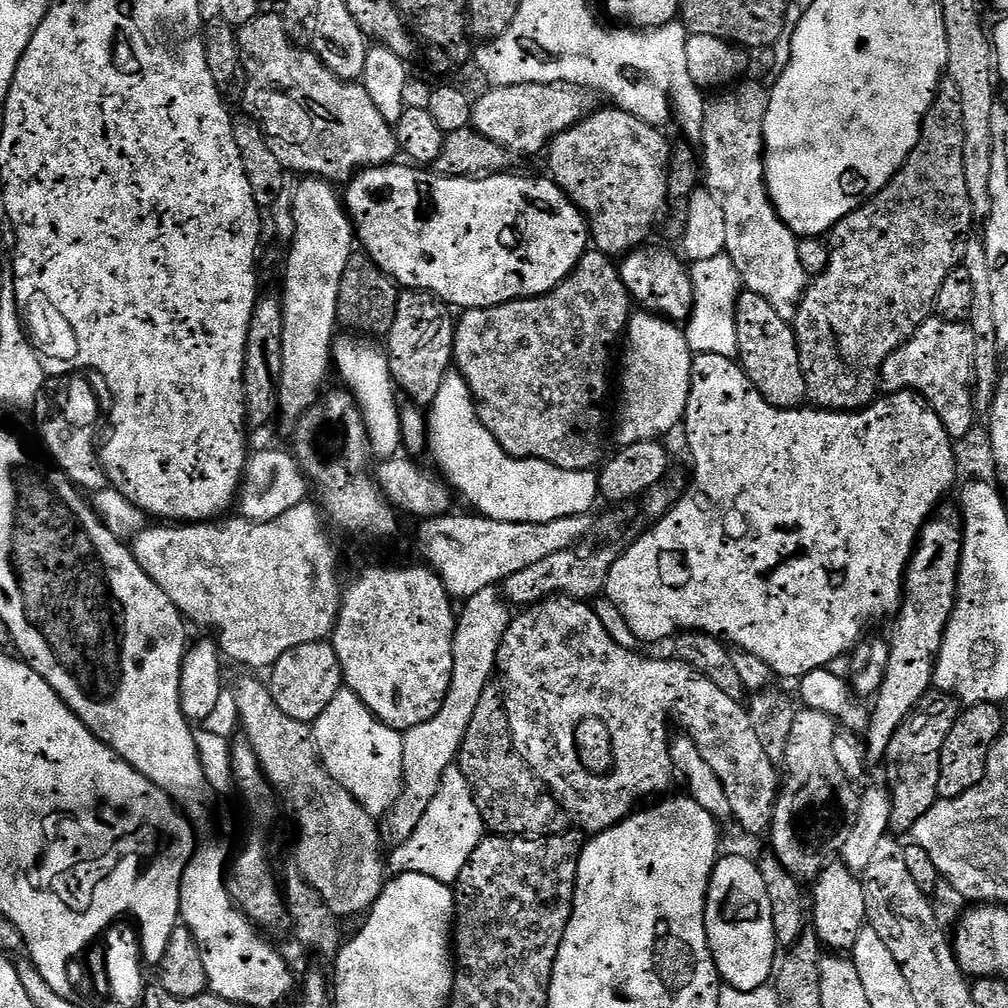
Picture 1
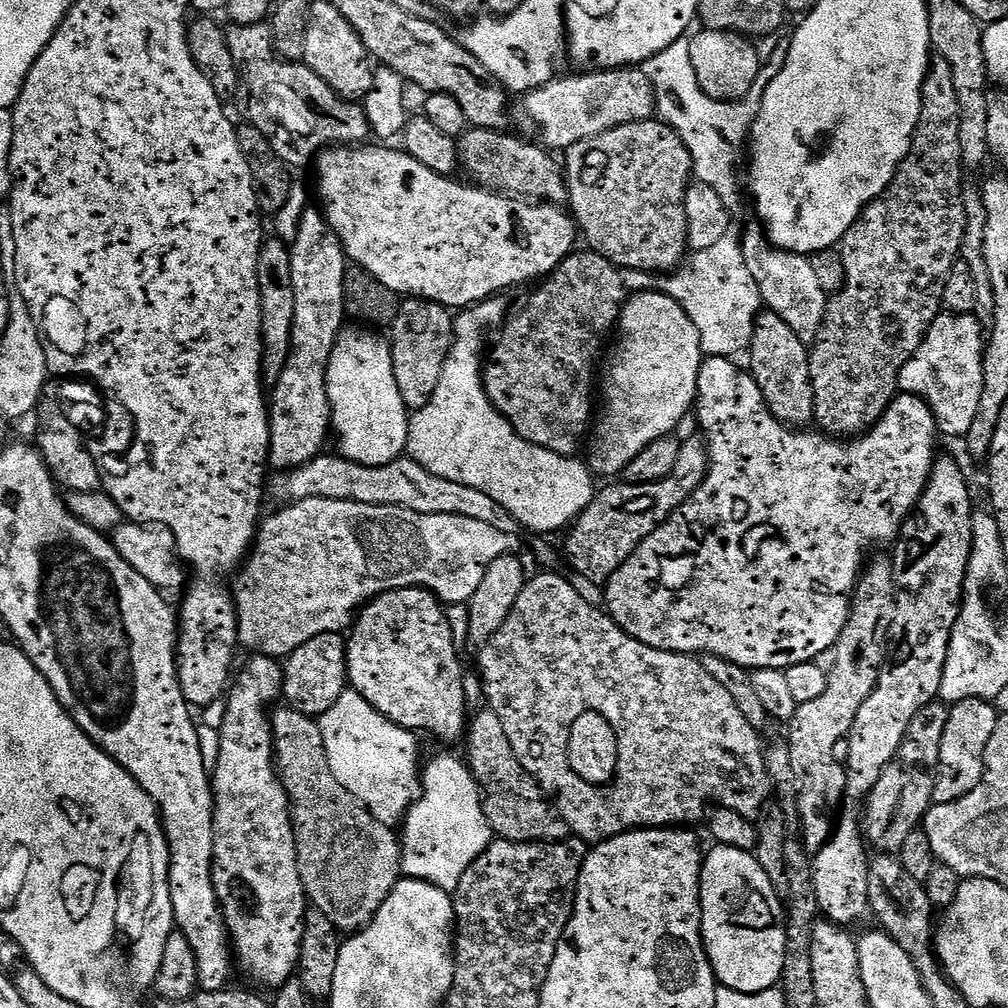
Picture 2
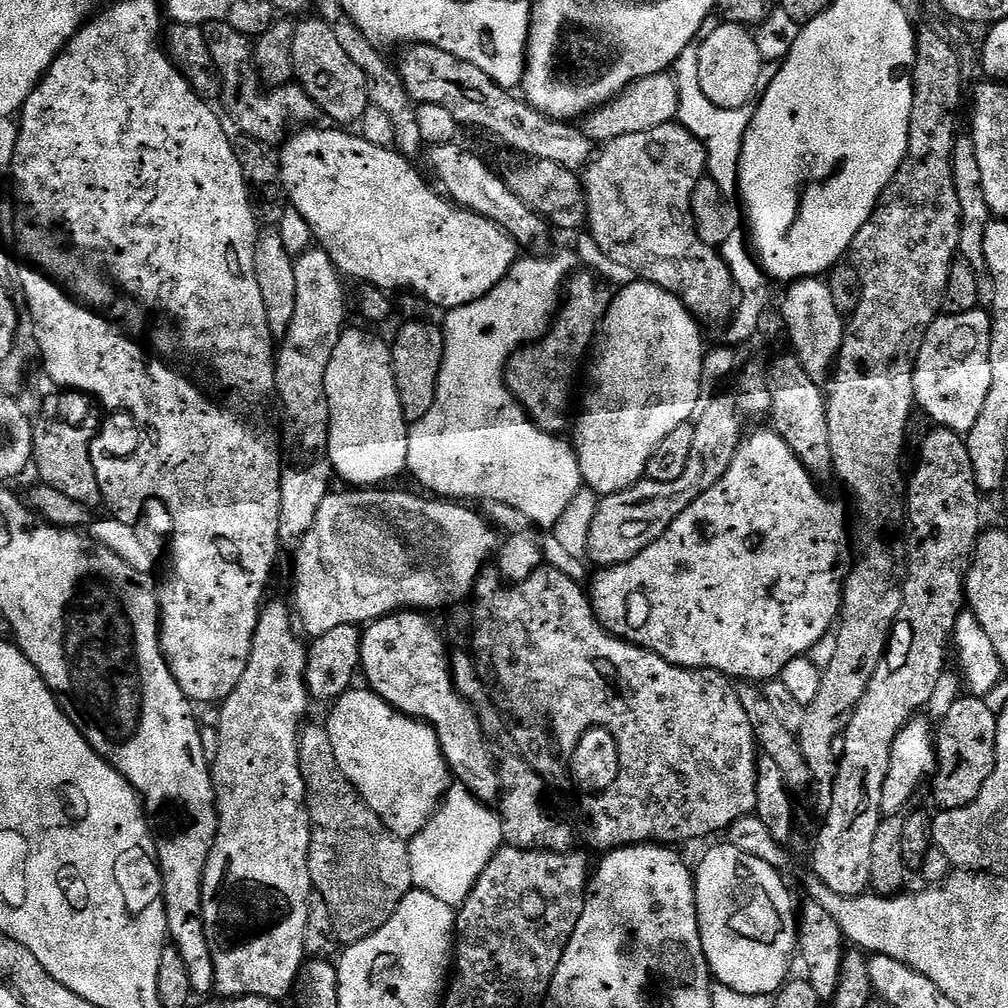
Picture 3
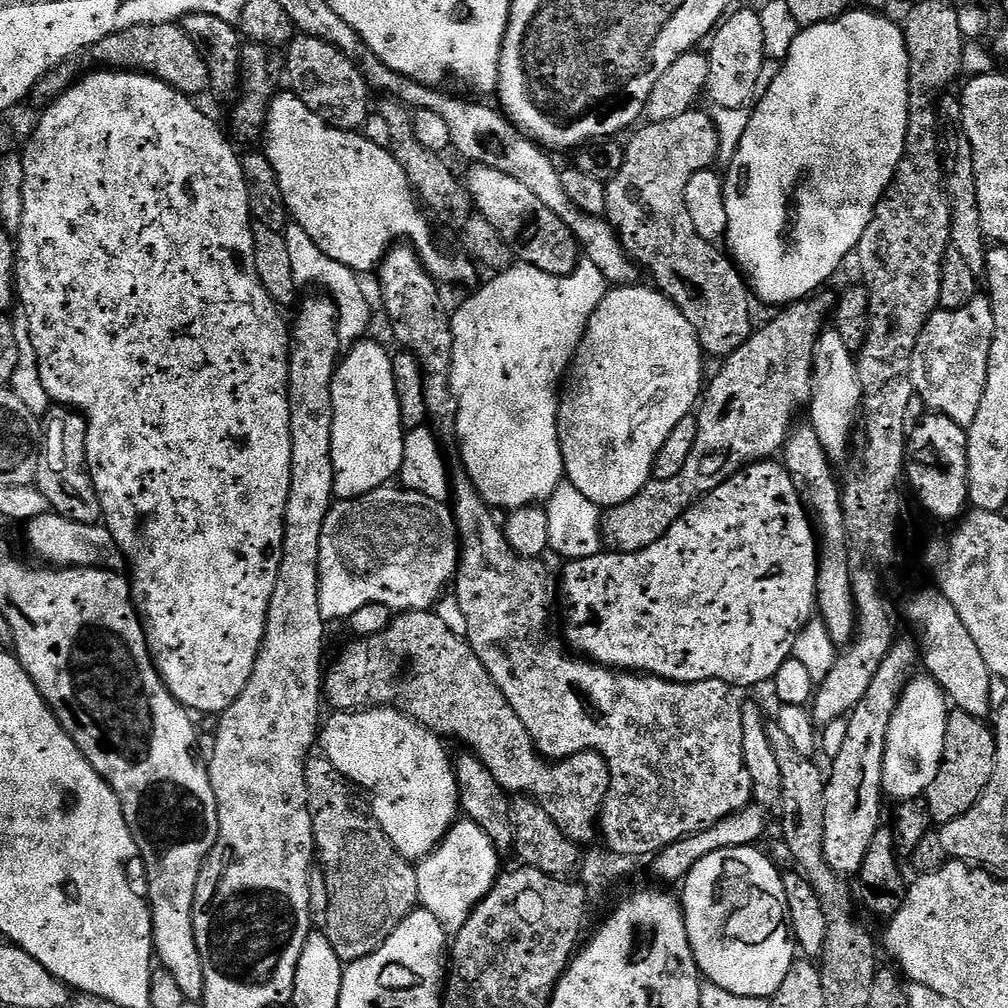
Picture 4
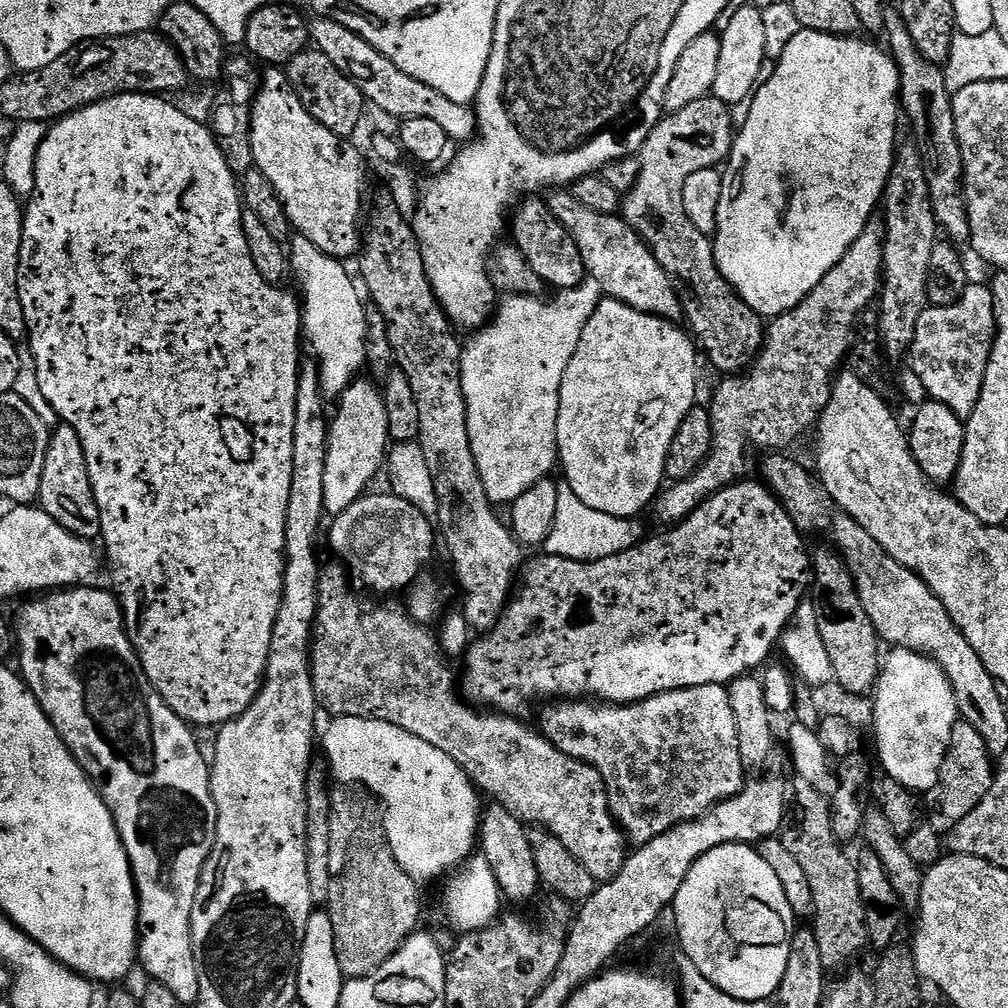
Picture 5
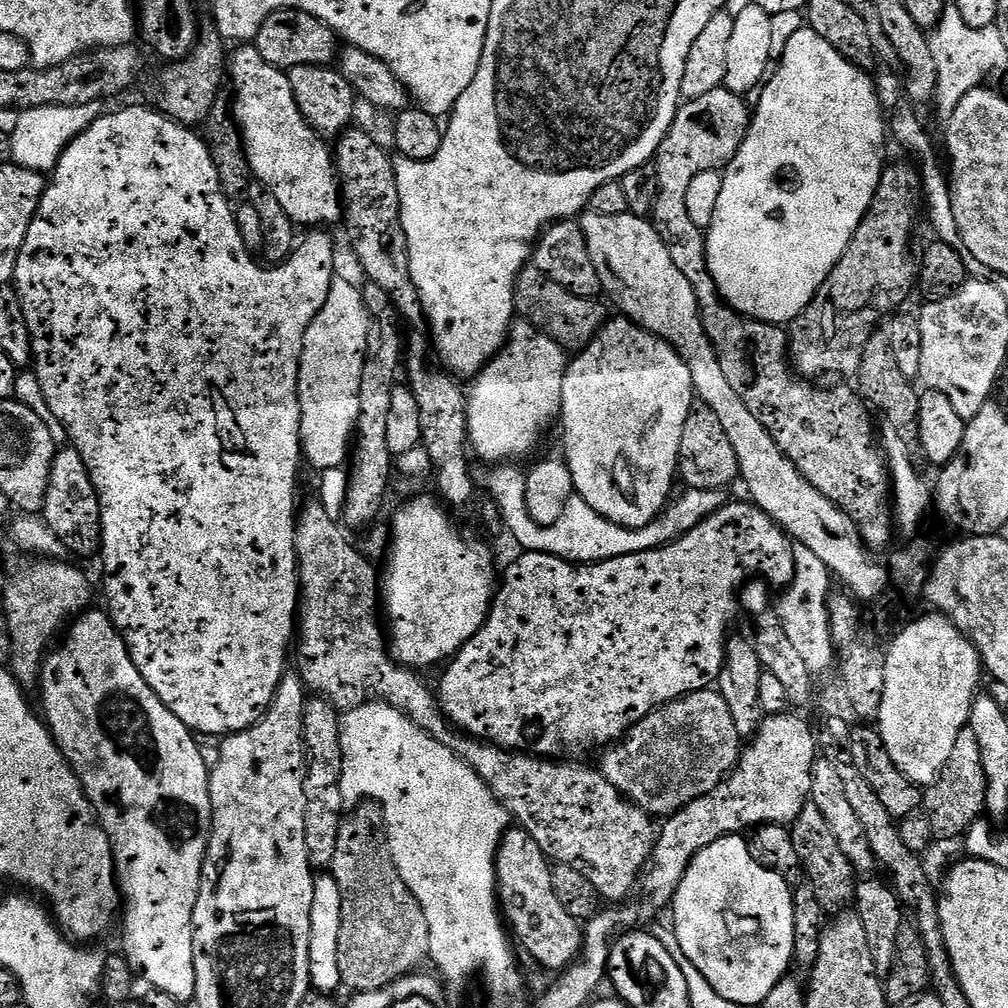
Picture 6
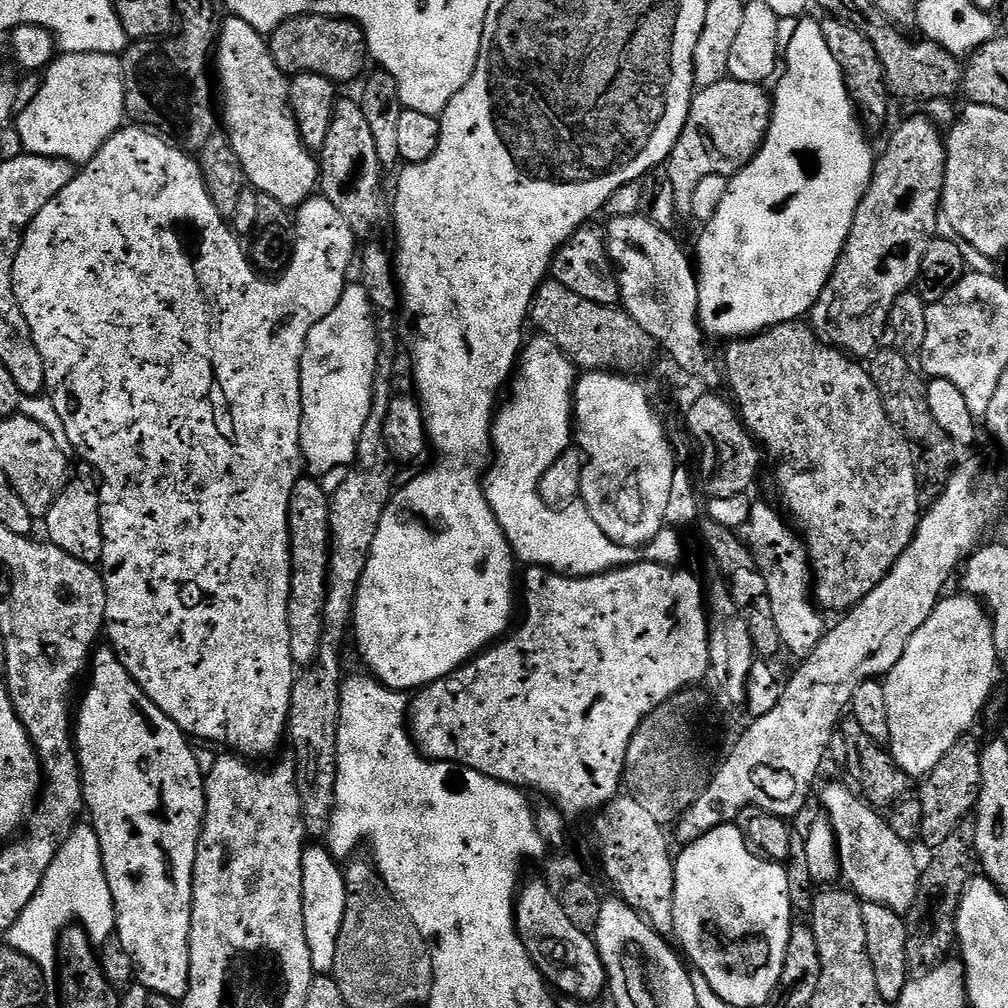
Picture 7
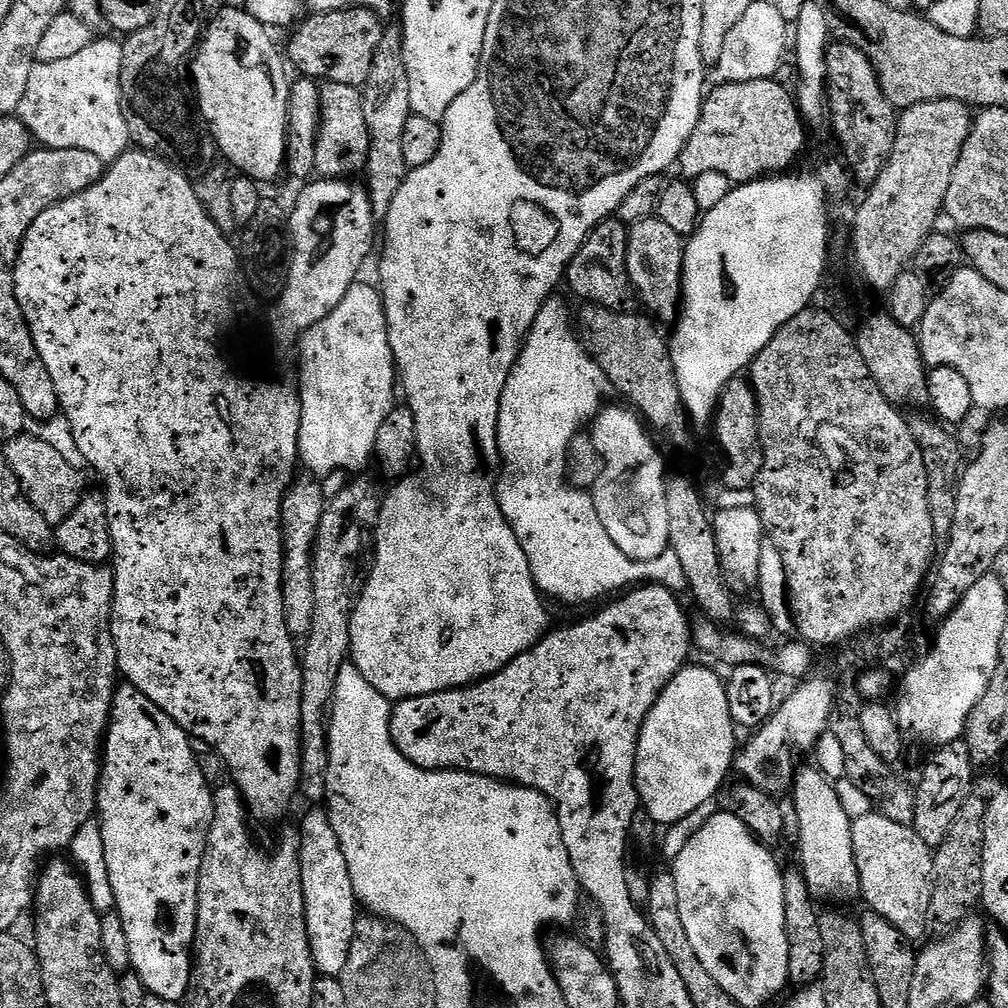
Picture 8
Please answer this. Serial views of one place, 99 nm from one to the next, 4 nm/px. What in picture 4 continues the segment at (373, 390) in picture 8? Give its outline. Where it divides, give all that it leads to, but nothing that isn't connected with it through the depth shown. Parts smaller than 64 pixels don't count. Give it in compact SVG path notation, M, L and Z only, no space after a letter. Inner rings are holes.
M292 222L283 229L286 250L290 250L290 267L294 269L294 278L297 285L313 284L316 288L321 288L321 293L327 294L332 303L336 306L336 330L341 345L351 346L367 337L368 323L372 320L372 308L368 305L368 296L364 293L364 288L360 285L361 277L353 272L351 268L342 266L342 262L334 262L302 230L302 226Z

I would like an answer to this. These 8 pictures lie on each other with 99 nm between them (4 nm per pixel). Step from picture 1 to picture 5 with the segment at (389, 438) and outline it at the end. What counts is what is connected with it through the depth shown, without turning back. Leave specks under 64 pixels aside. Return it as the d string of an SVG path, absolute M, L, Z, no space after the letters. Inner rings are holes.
M357 378L352 381L351 384L348 385L346 391L338 397L338 403L340 404L336 408L334 408L334 415L331 417L330 420L330 427L328 429L328 453L326 454L326 475L325 475L325 482L324 488L322 489L322 498L324 499L324 510L325 513L329 517L336 517L338 514L342 514L342 510L346 510L348 507L352 505L352 501L365 495L369 491L368 483L371 482L372 479L375 478L376 475L381 475L382 469L385 467L386 464L386 457L388 455L388 449L390 447L390 441L388 438L388 422L386 420L386 406L384 405L384 393L381 391L379 387L376 388L374 385L371 384L373 381L371 379L364 380L365 378Z

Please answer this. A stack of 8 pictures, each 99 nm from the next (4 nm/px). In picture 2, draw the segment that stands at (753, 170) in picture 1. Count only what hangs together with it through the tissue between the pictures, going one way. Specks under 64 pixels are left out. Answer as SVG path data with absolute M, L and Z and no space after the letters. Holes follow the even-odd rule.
M753 222L742 232L743 252L746 265L754 274L754 281L761 288L761 298L767 311L778 314L802 343L811 345L821 328L824 327L824 315L828 309L829 293L822 290L818 278L814 275L811 259L799 256L797 252L783 252L781 248L772 247L763 227Z

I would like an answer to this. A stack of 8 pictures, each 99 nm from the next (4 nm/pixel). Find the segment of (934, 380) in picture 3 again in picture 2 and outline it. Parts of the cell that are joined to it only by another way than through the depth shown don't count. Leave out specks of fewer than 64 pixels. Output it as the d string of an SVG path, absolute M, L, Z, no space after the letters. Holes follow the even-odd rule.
M941 314L928 327L922 346L902 366L899 391L920 396L930 406L937 429L948 436L967 437L970 425L978 415L984 377L984 346L986 330L975 315Z

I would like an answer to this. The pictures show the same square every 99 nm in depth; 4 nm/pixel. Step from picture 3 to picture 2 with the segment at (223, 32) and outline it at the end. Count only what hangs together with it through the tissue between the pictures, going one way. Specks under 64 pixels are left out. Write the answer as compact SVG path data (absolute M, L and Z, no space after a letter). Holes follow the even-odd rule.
M229 23L226 42L236 67L240 69L241 85L236 103L243 117L266 135L277 154L289 167L308 165L313 158L336 146L360 146L369 139L367 116L359 103L343 100L314 70L302 62L281 59L276 52L271 23L238 26Z

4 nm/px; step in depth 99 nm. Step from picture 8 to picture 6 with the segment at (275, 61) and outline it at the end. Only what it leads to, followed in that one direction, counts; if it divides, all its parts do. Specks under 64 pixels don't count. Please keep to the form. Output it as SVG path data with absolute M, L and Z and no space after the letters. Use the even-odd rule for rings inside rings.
M240 46L230 56L230 88L234 93L234 115L244 136L244 149L253 177L278 198L293 224L319 229L342 220L340 177L336 175L334 152L302 118L285 69L270 66L254 46Z

